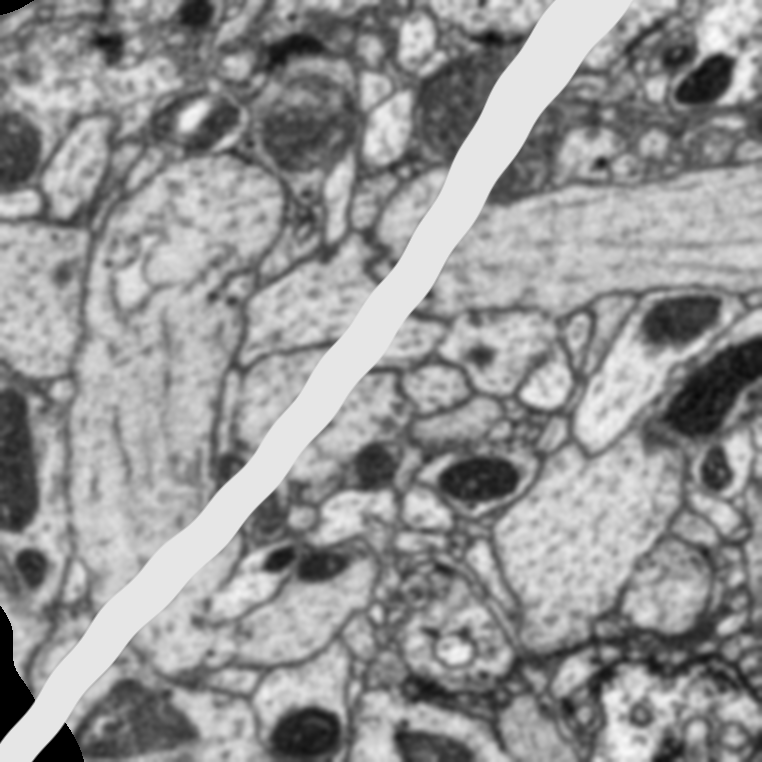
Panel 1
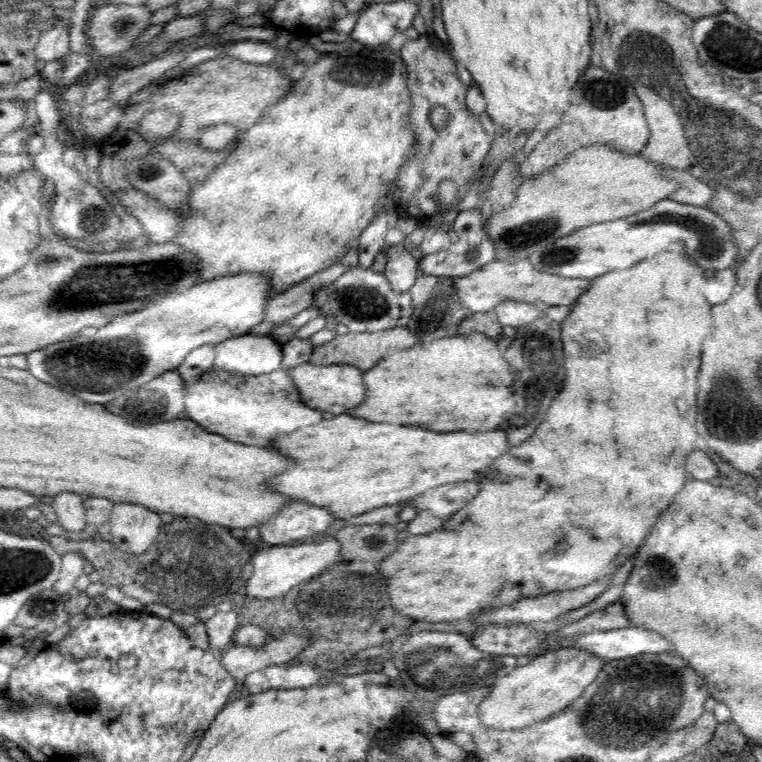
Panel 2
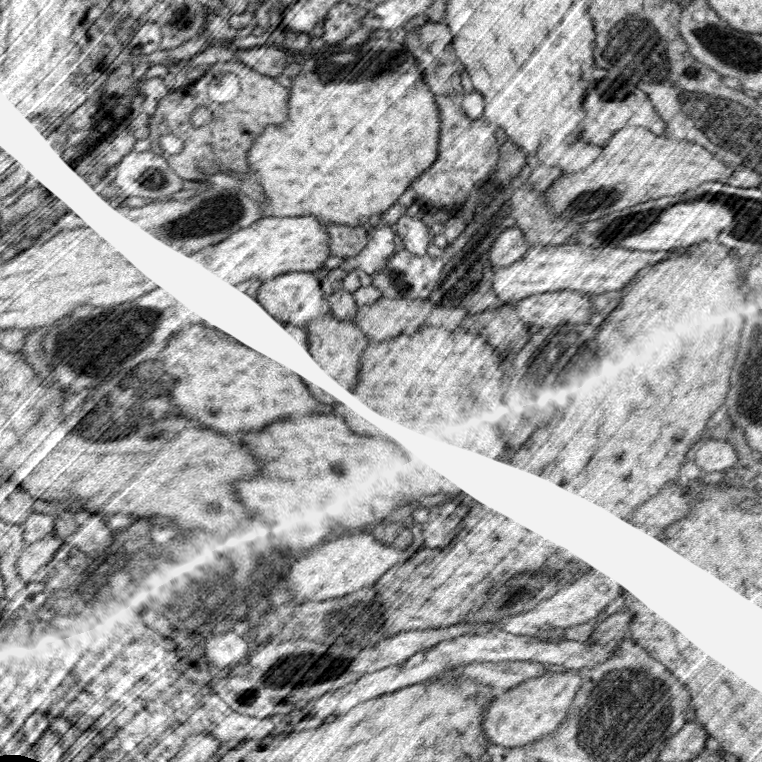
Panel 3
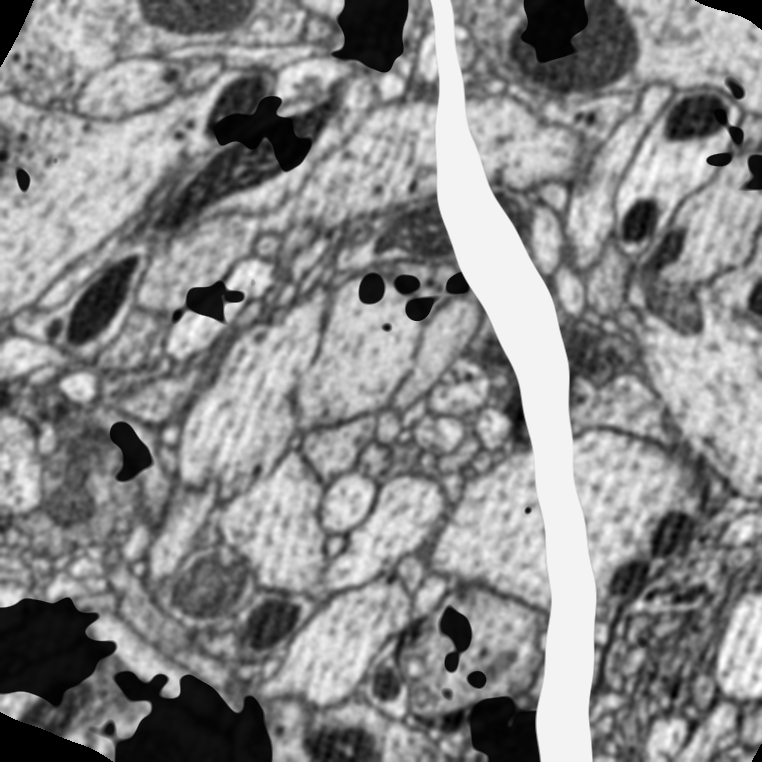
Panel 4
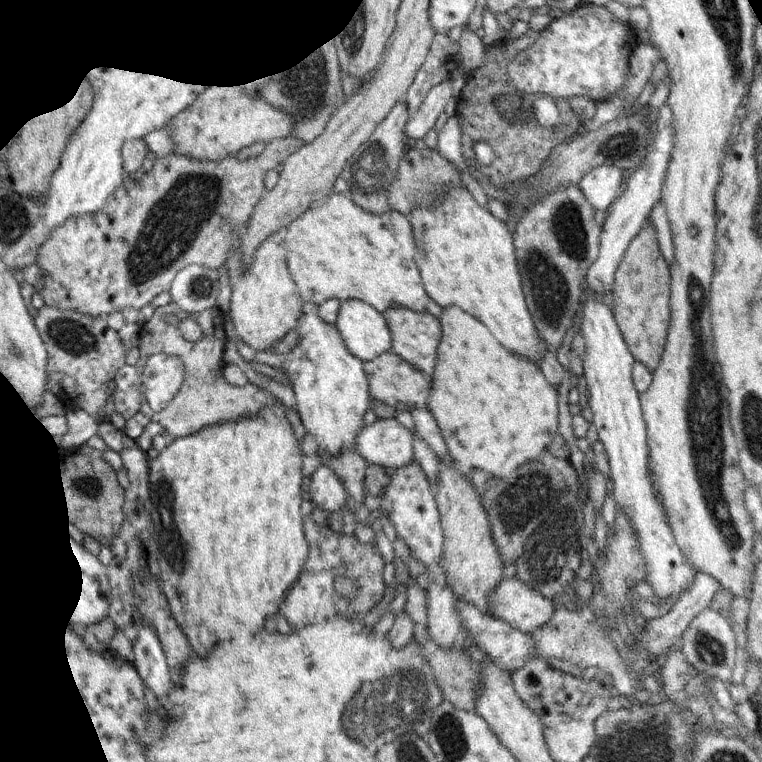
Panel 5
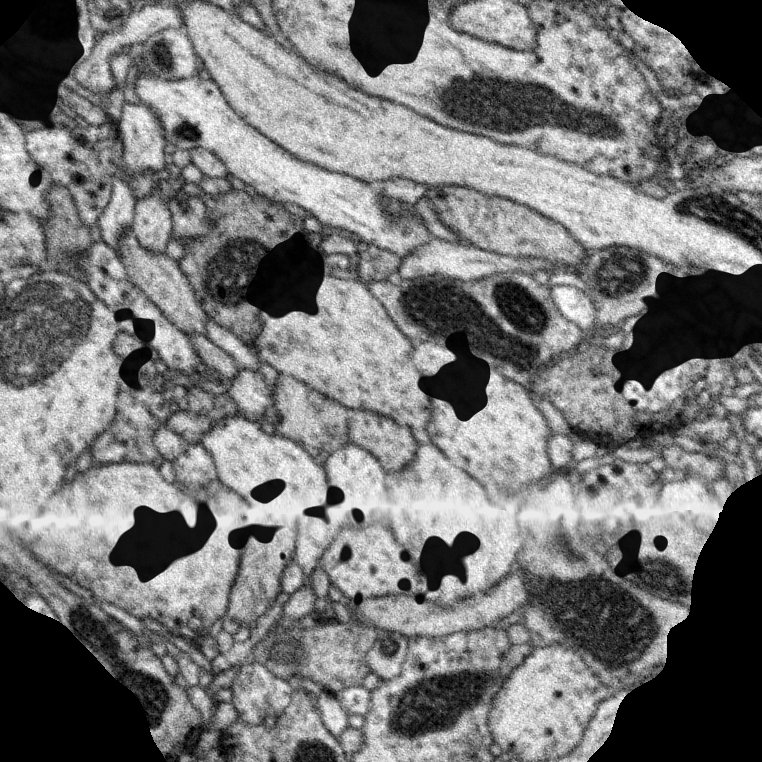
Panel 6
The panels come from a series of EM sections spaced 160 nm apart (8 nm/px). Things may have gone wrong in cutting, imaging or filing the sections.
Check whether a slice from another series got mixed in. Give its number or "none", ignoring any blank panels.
none

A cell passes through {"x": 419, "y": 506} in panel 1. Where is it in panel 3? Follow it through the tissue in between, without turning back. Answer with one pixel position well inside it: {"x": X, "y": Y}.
{"x": 415, "y": 236}

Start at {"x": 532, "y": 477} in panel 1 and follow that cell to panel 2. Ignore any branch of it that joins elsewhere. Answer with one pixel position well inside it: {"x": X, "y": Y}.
{"x": 365, "y": 302}

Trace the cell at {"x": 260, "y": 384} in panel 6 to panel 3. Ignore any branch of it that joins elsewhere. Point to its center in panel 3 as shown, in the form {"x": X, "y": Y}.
{"x": 377, "y": 253}

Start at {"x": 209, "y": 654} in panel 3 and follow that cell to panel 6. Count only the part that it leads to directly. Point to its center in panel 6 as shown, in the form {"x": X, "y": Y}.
{"x": 574, "y": 303}

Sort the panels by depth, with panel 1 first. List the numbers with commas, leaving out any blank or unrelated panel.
1, 2, 3, 4, 5, 6

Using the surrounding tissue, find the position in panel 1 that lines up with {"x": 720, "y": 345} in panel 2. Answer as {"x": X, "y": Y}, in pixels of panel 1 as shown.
{"x": 58, "y": 511}

